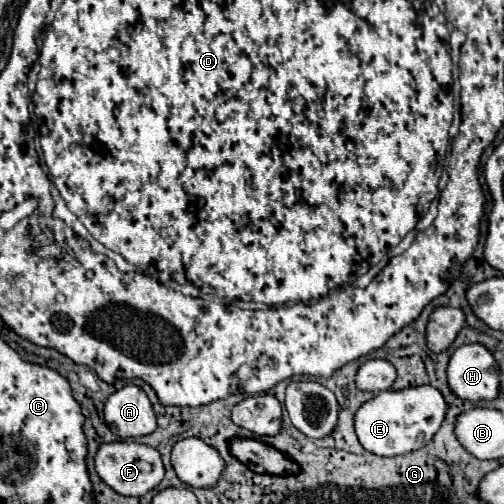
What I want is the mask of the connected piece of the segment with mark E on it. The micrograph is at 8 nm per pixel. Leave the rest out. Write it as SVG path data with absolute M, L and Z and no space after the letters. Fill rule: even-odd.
M410 386L404 390L382 390L364 402L354 414L354 430L360 444L376 456L398 456L426 446L440 428L446 414L442 394L432 386Z

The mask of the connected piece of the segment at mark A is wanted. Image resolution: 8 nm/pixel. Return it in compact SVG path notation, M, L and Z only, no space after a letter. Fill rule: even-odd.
M124 386L110 394L104 404L104 418L120 438L138 438L156 430L152 404L138 386Z

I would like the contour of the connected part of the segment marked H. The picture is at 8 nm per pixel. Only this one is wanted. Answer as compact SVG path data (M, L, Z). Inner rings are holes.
M482 344L456 348L448 368L448 386L462 400L494 400L498 396L498 364Z

